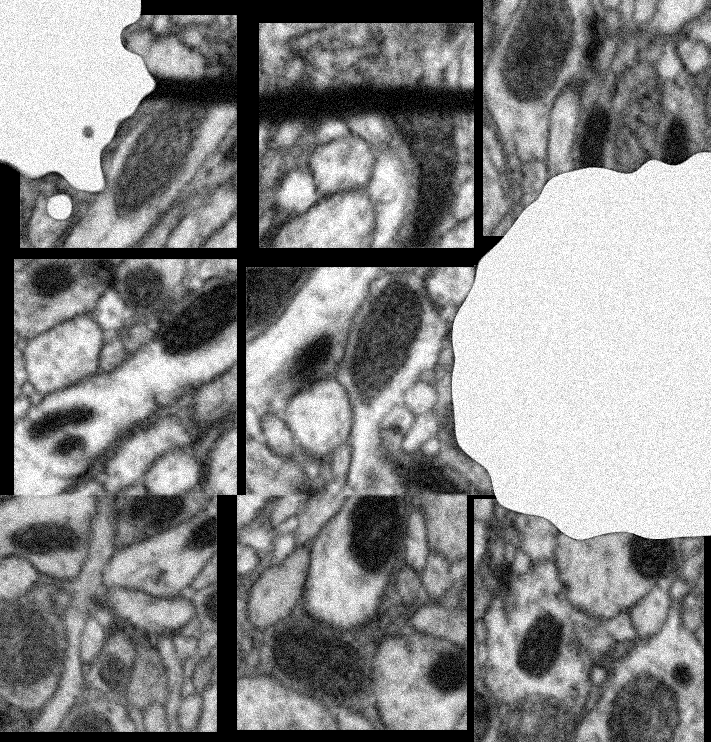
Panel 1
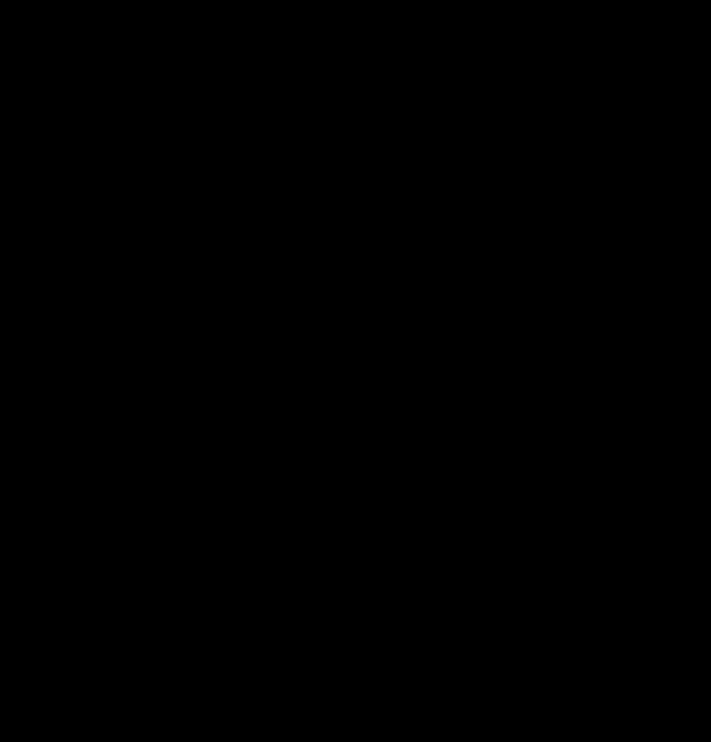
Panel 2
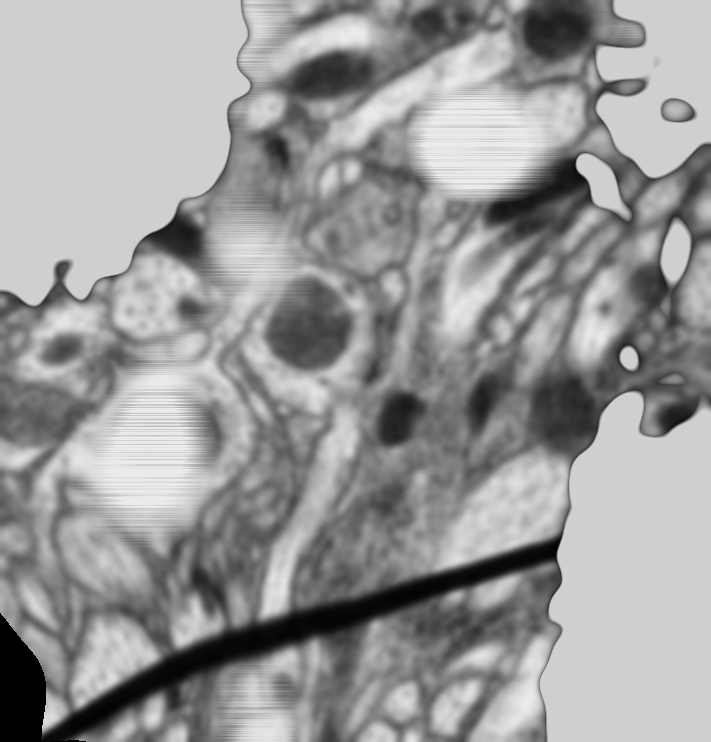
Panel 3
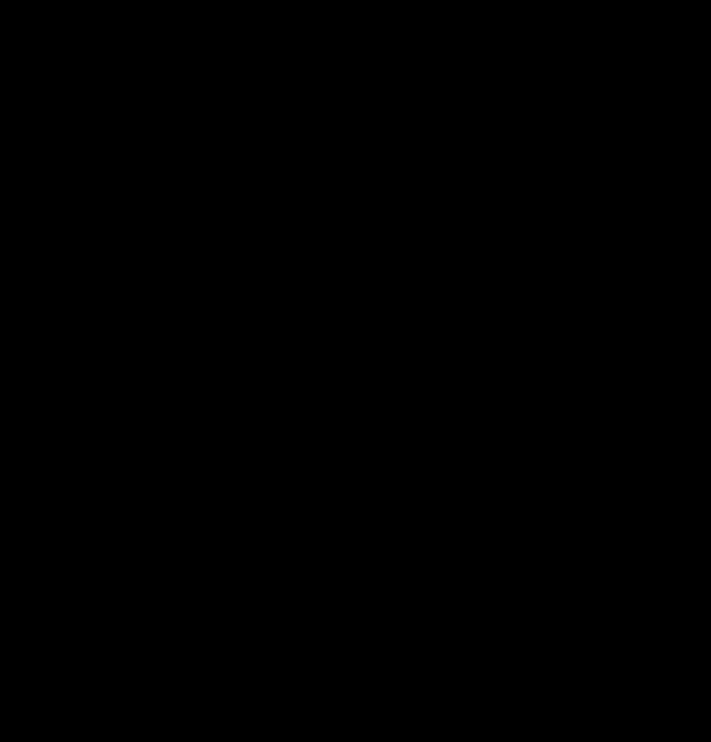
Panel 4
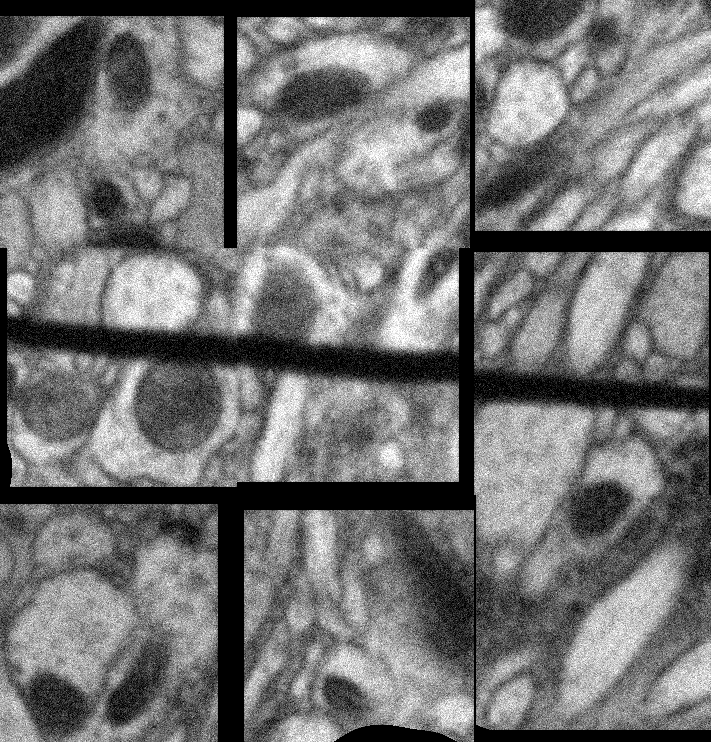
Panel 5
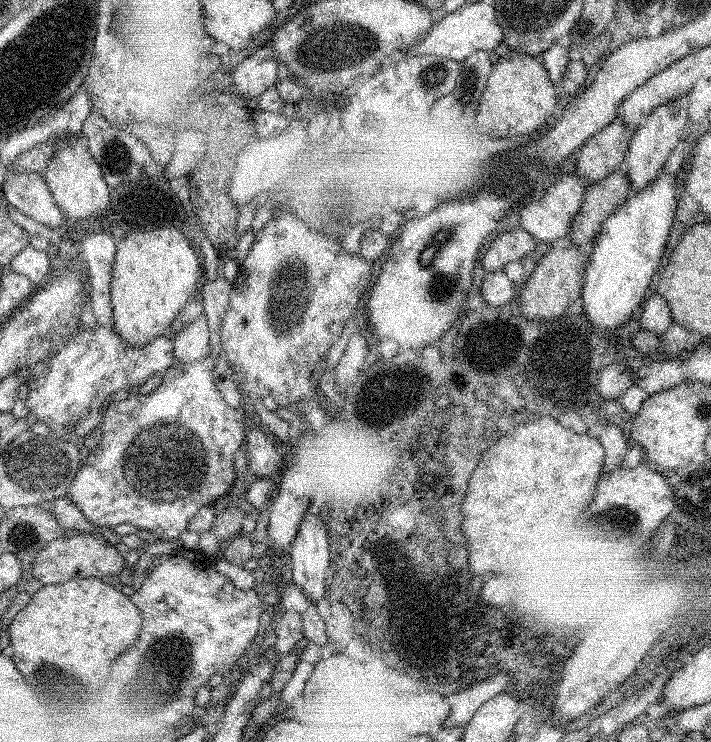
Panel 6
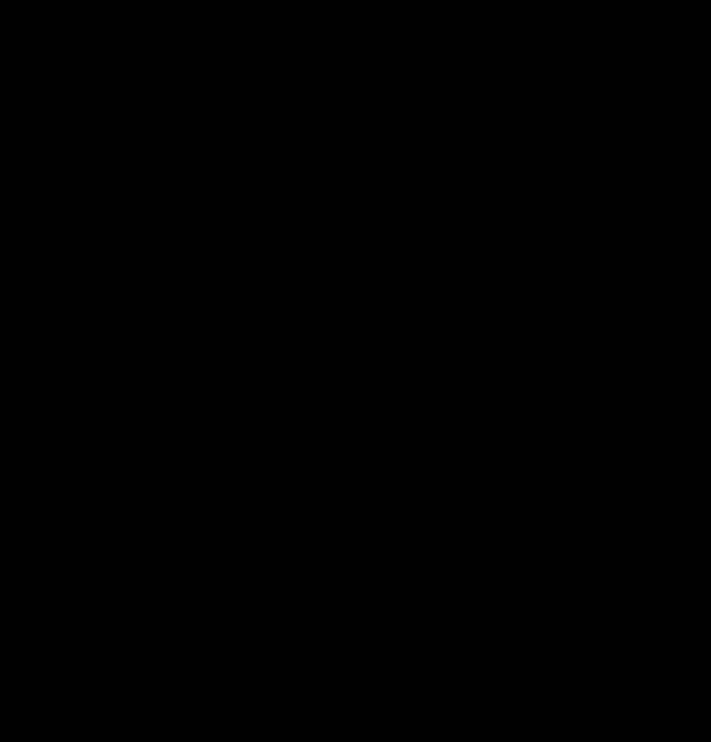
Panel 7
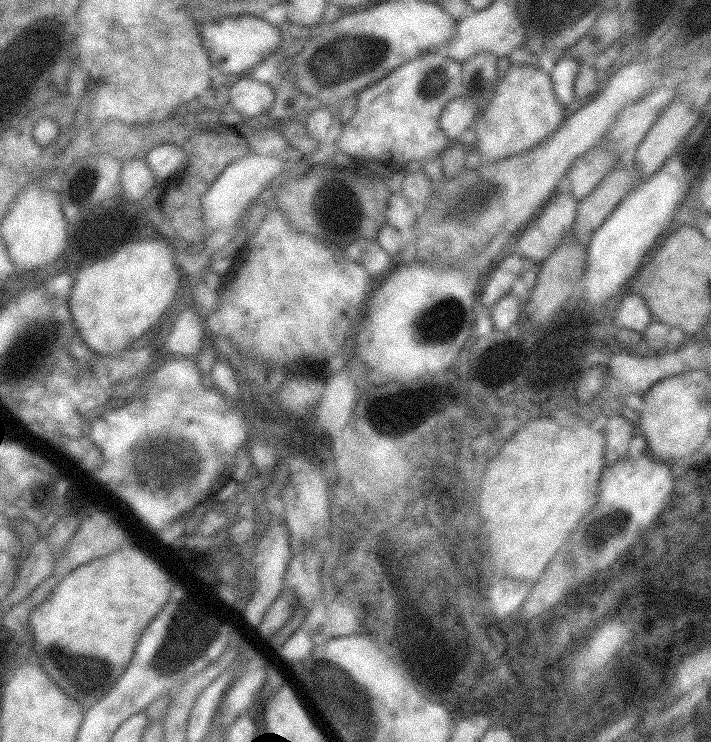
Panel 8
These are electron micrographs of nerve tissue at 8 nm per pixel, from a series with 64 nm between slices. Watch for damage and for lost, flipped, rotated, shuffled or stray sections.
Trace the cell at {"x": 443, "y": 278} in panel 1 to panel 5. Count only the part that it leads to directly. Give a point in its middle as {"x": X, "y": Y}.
{"x": 211, "y": 54}

